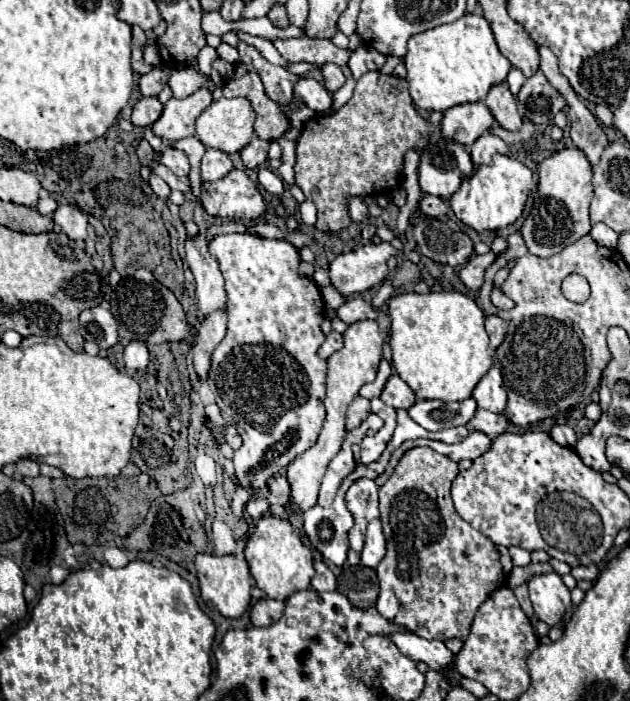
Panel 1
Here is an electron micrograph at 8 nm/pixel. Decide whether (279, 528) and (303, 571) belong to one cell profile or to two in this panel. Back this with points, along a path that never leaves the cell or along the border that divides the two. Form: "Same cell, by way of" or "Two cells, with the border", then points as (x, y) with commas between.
Same cell, by way of (305, 569)

